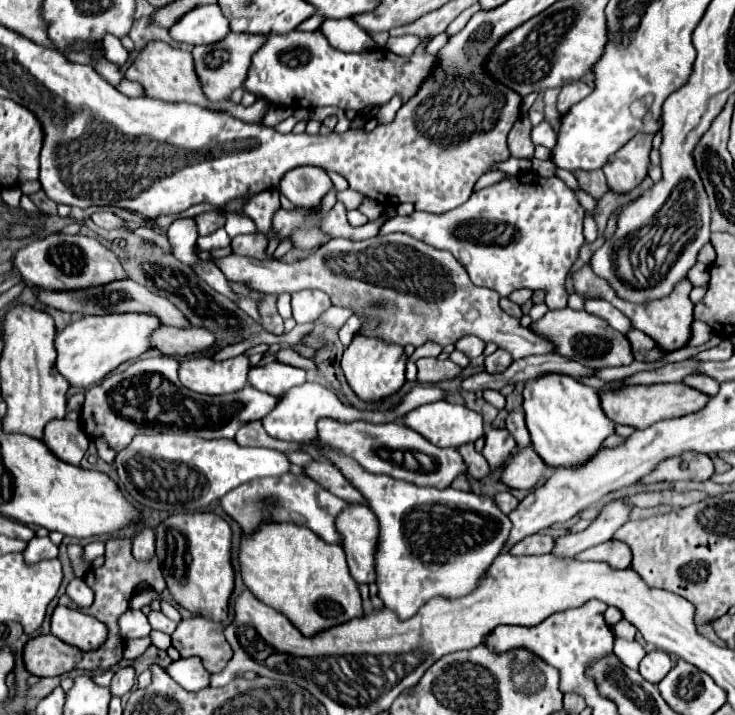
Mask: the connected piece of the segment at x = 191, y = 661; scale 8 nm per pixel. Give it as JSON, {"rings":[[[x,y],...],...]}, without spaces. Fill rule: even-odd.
{"rings":[[[180,658],[178,662],[172,662],[166,672],[170,678],[174,678],[184,690],[196,692],[208,686],[210,674],[204,670],[200,658]]]}

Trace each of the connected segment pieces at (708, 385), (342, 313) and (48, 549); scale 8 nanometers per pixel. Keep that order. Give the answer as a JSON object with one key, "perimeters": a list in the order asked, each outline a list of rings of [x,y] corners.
{"perimeters":[[[[694,374],[694,376],[686,378],[684,384],[686,386],[694,386],[696,390],[700,390],[702,394],[706,394],[710,398],[714,398],[716,396],[716,390],[718,390],[718,382],[712,380],[712,378],[708,378],[708,376],[702,376],[702,374]]],[[[332,306],[328,312],[324,312],[320,318],[318,318],[318,322],[316,324],[330,324],[330,326],[334,326],[334,328],[342,328],[344,326],[344,322],[352,316],[354,312],[352,310],[348,310],[348,308],[336,308],[336,306]]],[[[32,538],[28,542],[28,548],[24,550],[24,560],[26,562],[40,562],[48,558],[58,556],[58,546],[52,544],[48,538]]]]}

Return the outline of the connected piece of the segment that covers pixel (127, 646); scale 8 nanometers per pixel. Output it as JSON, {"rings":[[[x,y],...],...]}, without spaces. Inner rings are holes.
{"rings":[[[150,636],[140,639],[130,639],[125,641],[123,648],[123,658],[125,660],[134,660],[142,655],[152,644]]]}

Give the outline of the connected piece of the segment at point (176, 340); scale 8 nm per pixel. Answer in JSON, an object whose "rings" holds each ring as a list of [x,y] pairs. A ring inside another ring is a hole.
{"rings":[[[162,326],[152,336],[154,348],[158,348],[164,354],[172,354],[172,356],[184,356],[184,354],[202,352],[206,348],[212,348],[214,342],[216,342],[214,334],[204,330],[204,328]]]}

